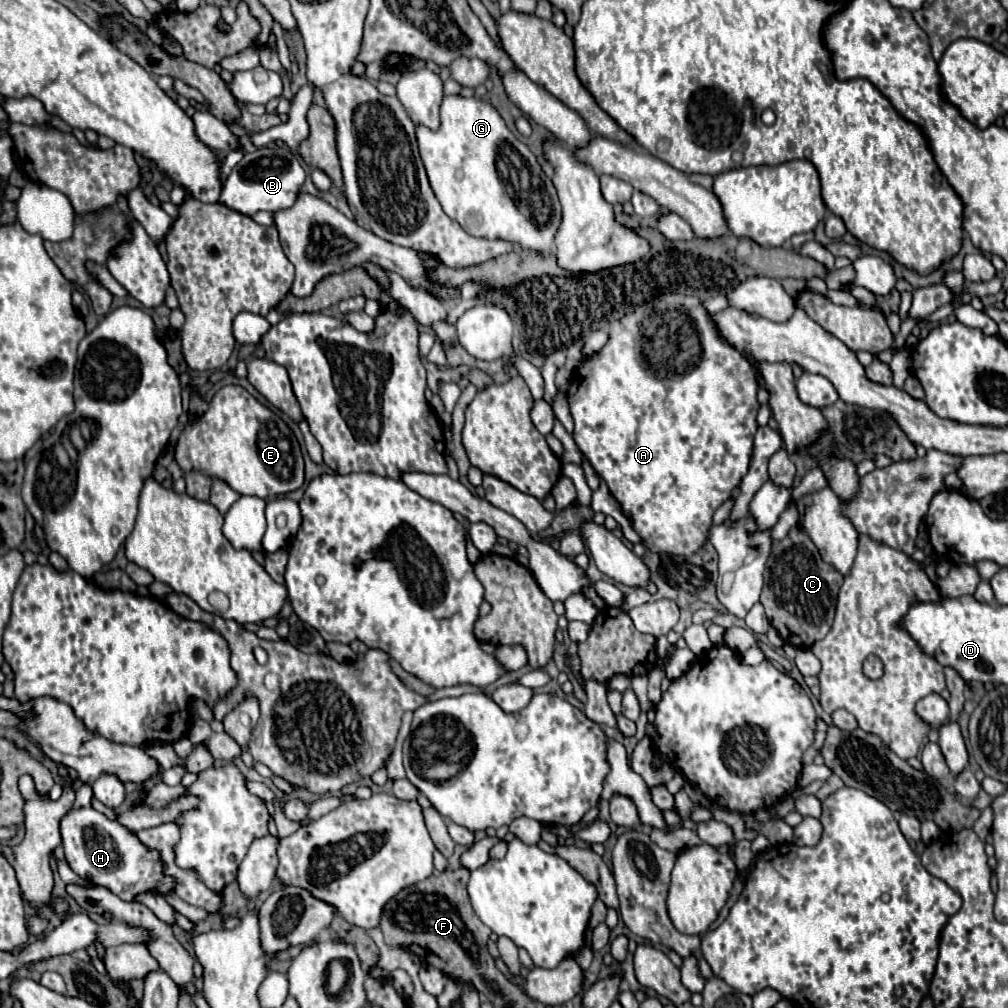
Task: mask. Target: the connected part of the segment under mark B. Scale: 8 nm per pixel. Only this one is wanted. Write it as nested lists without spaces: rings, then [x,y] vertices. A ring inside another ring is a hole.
[[[259,148],[255,152],[247,152],[231,170],[219,202],[247,216],[253,216],[259,210],[279,212],[295,204],[305,178],[307,172],[295,152],[283,148]]]

